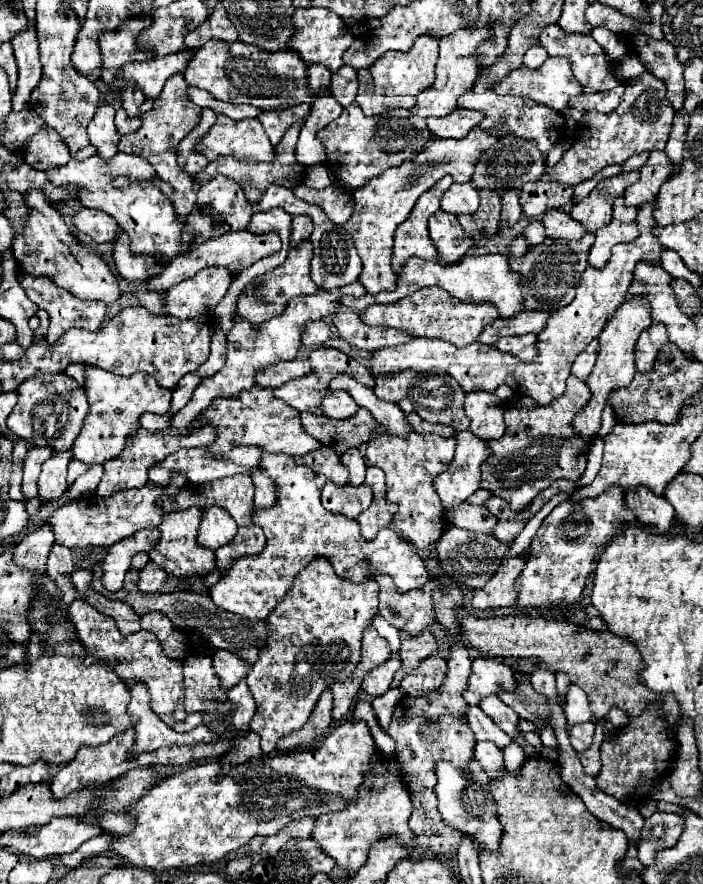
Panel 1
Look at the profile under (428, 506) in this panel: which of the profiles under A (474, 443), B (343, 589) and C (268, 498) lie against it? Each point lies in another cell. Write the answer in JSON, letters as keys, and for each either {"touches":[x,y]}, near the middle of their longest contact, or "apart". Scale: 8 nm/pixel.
{"A":{"touches":[441,473]},"B":"apart","C":"apart"}

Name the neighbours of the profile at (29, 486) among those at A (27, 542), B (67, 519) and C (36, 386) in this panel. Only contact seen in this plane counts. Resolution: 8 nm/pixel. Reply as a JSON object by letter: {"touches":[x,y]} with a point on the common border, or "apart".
{"A":"apart","B":"apart","C":{"touches":[43,445]}}

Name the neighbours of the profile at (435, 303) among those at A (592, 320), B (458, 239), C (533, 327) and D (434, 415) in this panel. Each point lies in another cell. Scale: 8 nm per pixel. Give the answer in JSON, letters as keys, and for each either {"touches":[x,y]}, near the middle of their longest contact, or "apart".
{"A":{"touches":[446,341]},"B":"apart","C":{"touches":[485,326]},"D":"apart"}

